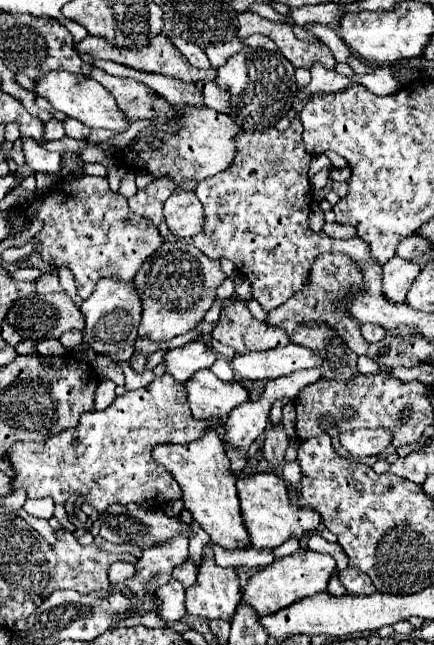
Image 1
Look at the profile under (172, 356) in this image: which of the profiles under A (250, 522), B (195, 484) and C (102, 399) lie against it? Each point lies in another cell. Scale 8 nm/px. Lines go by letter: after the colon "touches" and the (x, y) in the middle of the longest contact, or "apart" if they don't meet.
A: apart
B: apart
C: apart

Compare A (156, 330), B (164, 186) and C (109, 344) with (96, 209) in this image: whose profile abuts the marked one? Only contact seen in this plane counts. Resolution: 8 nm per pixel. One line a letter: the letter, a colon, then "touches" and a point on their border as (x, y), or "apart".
A: touches (143, 261)
B: touches (145, 218)
C: touches (107, 278)

